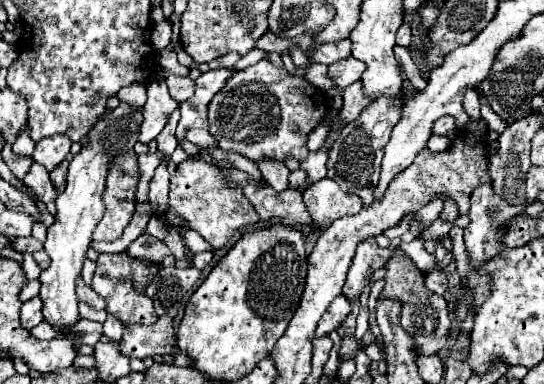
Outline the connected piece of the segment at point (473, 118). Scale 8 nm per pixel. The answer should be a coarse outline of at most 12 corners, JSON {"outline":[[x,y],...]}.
{"outline":[[476,90],[464,94],[464,110],[470,122],[480,122],[480,102]]}

